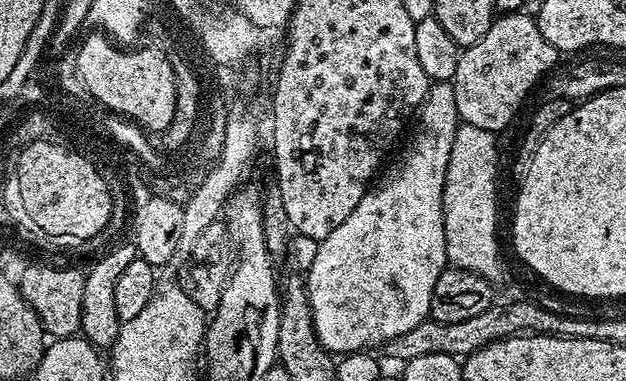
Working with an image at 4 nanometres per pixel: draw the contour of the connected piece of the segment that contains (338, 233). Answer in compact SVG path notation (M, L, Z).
M453 82L434 83L431 86L416 112L417 119L418 128L414 131L414 140L403 149L402 156L390 168L387 166L381 172L380 178L367 190L360 205L356 205L356 209L348 213L346 220L340 221L340 225L336 225L336 229L332 229L328 237L320 240L316 261L305 272L307 284L313 285L319 279L326 291L333 287L346 287L350 294L347 303L333 303L332 300L317 295L316 290L308 290L308 305L312 309L316 337L325 351L335 357L375 349L374 347L381 348L393 338L408 333L410 329L415 329L416 325L426 321L430 314L432 289L436 289L436 277L440 277L440 273L448 266L442 198L448 157L456 129L460 125Z

